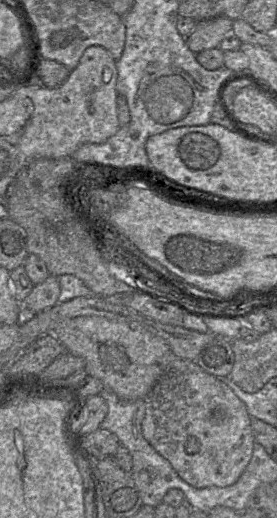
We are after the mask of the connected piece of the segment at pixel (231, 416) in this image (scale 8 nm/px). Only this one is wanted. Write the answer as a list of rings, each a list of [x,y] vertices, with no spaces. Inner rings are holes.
[[[175,358],[145,397],[142,434],[152,448],[195,488],[234,484],[251,460],[255,438],[245,403],[195,361]]]

